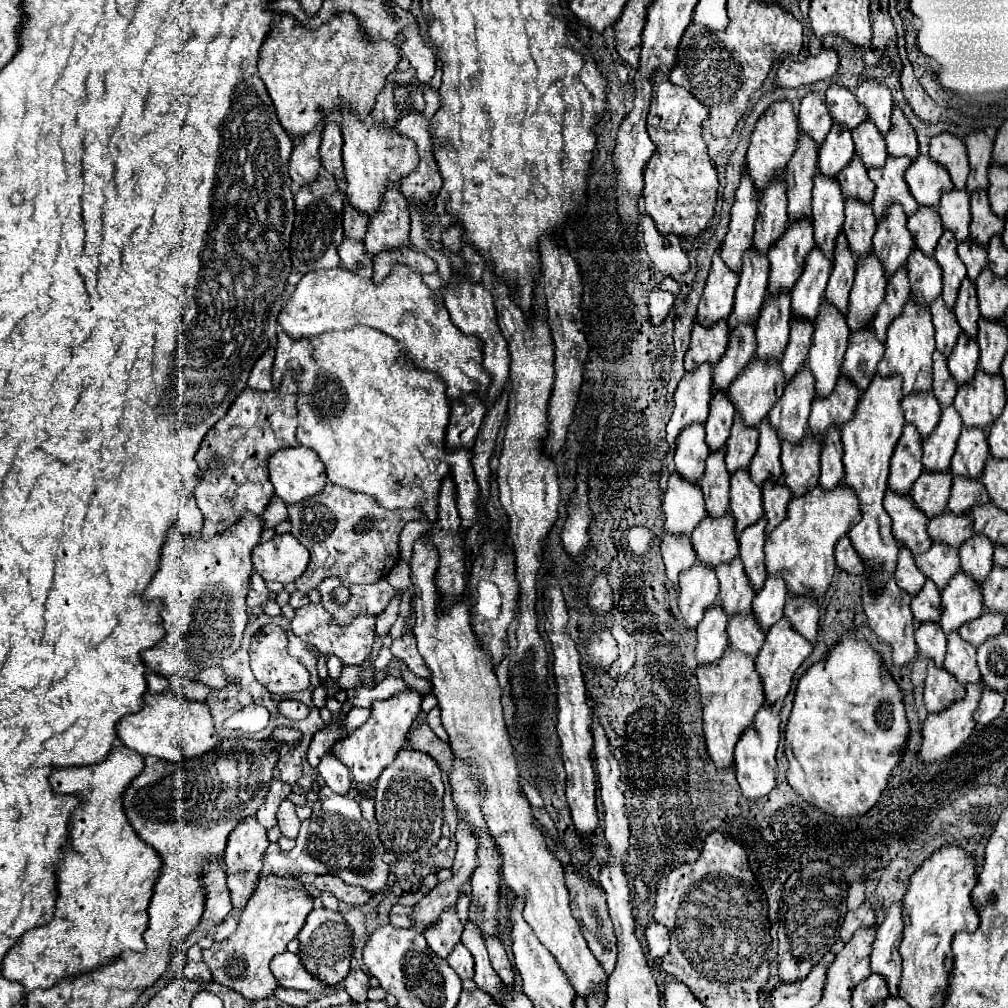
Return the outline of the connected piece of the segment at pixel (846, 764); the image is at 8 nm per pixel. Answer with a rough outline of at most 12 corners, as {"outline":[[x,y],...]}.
{"outline":[[845,634],[799,680],[787,782],[837,818],[873,808],[909,722]]}

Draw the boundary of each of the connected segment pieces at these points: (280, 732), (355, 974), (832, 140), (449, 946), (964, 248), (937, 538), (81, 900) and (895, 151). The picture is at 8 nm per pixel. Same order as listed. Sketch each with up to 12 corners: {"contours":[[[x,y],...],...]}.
{"contours":[[[277,728],[275,740],[295,744],[299,732],[293,728]],[[351,970],[343,988],[353,1002],[365,1002],[371,988],[363,970]],[[833,124],[819,148],[819,172],[837,174],[853,158],[853,140],[847,128]],[[453,908],[423,932],[429,948],[447,958],[461,942]],[[959,244],[957,254],[975,282],[987,268],[987,250],[979,244]],[[943,512],[927,534],[959,550],[973,536],[971,516]],[[119,746],[59,768],[69,816],[57,910],[3,960],[25,994],[145,950],[161,858],[121,794]],[[899,108],[885,136],[889,156],[919,156],[913,126]]]}

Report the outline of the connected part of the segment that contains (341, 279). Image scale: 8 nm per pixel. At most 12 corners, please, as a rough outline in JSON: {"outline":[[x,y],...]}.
{"outline":[[405,264],[385,284],[309,272],[279,324],[293,340],[369,326],[447,386],[485,396],[481,342]]}

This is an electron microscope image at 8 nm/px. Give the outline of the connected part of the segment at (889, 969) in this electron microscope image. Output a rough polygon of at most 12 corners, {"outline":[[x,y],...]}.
{"outline":[[891,904],[871,944],[871,972],[899,996],[903,922]]}

